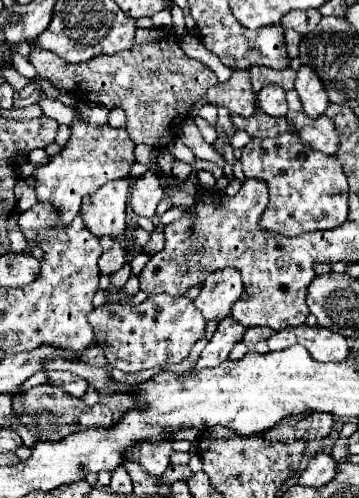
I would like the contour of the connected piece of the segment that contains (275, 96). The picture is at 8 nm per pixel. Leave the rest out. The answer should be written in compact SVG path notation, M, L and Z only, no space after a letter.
M265 85L259 91L259 107L271 117L285 117L289 111L285 91L279 85Z

